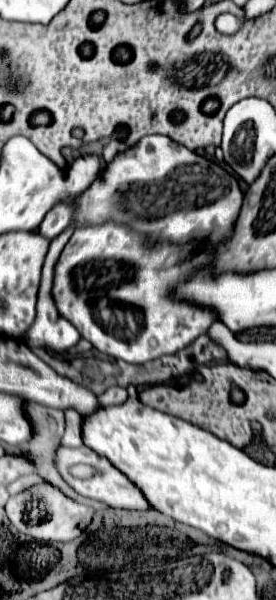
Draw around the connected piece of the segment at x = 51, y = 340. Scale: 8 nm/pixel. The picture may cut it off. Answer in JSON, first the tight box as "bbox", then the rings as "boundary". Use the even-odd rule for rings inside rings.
{"bbox":[25,227,81,353],"boundary":[[[67,227],[61,237],[53,239],[51,245],[49,245],[49,253],[47,253],[47,261],[45,261],[45,267],[43,267],[43,277],[41,277],[41,287],[39,287],[39,301],[37,301],[37,319],[33,323],[33,327],[29,329],[29,333],[25,335],[25,341],[29,343],[29,347],[45,347],[45,349],[51,349],[55,353],[63,353],[67,351],[69,347],[77,345],[77,341],[81,339],[79,337],[79,331],[75,329],[75,325],[71,321],[67,321],[63,315],[59,315],[57,307],[55,307],[55,301],[53,301],[53,295],[51,295],[51,287],[53,287],[53,269],[55,269],[55,263],[65,247],[65,243],[69,241],[73,233],[73,227]]]}

